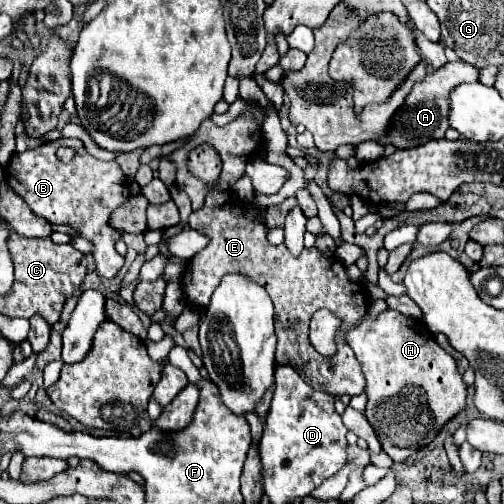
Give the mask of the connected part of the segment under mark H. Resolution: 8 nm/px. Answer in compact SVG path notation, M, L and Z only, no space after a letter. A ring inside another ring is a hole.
M396 310L382 312L374 322L366 314L360 326L350 330L346 342L354 350L366 378L364 392L368 396L368 402L366 402L364 416L374 428L382 444L382 450L394 462L406 462L412 454L428 446L438 436L438 432L446 426L446 422L450 422L458 412L466 408L466 384L462 380L462 374L458 372L458 362L436 344L434 336L420 320L406 318Z

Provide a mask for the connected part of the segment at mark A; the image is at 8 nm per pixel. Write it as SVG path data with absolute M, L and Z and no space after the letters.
M458 60L458 62L448 62L442 68L434 70L432 74L426 74L424 80L416 82L408 94L408 98L404 100L402 108L396 110L396 114L392 116L388 130L384 136L380 136L376 142L382 146L396 146L398 150L402 148L414 148L420 144L426 144L430 140L438 140L444 136L444 132L448 130L448 122L446 122L446 112L448 112L448 92L462 84L462 82L474 82L478 80L478 68Z

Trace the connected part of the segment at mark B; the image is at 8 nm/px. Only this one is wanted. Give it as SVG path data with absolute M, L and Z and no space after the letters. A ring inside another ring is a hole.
M58 138L32 150L14 152L6 166L6 182L36 216L46 218L52 226L68 226L78 236L90 240L100 276L114 278L118 274L124 258L114 250L114 242L122 236L122 230L112 228L108 220L110 214L122 208L122 204L130 198L130 186L116 160L102 162L94 158L86 152L82 140L78 138ZM60 146L76 148L76 158L70 164L58 160L56 150Z

